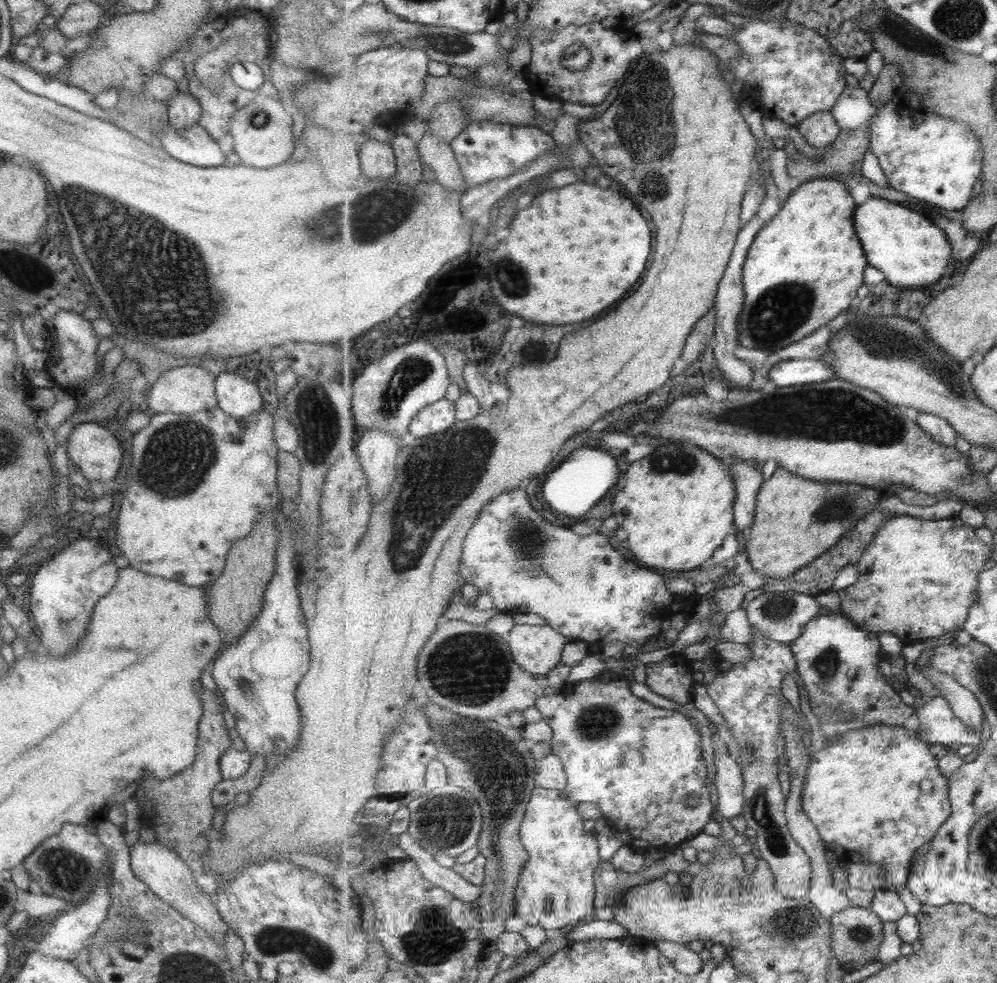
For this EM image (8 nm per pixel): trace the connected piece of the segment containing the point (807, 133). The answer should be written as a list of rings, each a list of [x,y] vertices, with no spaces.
[[[831,111],[816,112],[797,126],[806,142],[817,148],[825,148],[835,142],[842,128]]]

